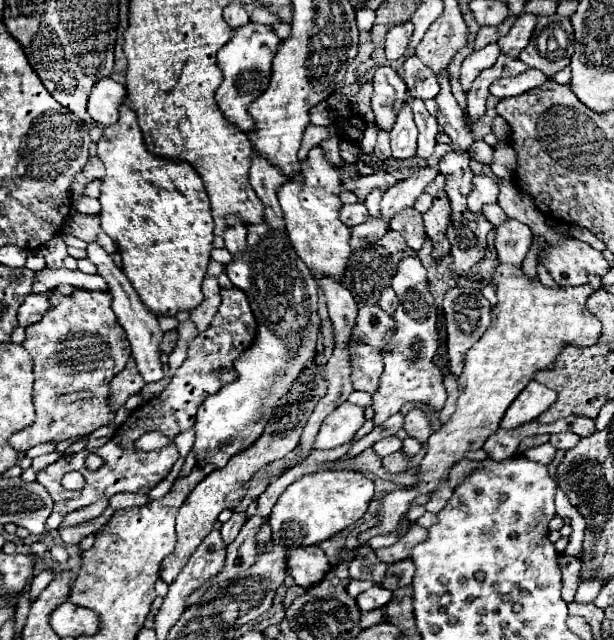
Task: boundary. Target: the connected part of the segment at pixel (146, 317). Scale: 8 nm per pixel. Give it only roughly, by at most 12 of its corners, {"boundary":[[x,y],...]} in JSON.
{"boundary":[[96,242],[96,264],[114,296],[112,310],[126,330],[144,382],[162,380],[156,314],[144,306],[112,256]]}

